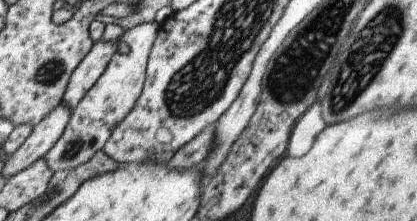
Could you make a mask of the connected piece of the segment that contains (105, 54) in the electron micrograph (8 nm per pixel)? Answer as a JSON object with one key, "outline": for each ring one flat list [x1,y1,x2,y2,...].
{"outline":[[98,41,78,68,72,73,66,87,62,103,68,109,74,110,80,103,80,99,96,84,100,75,106,71,108,63,112,61,112,55,118,52,118,43,112,41]]}

